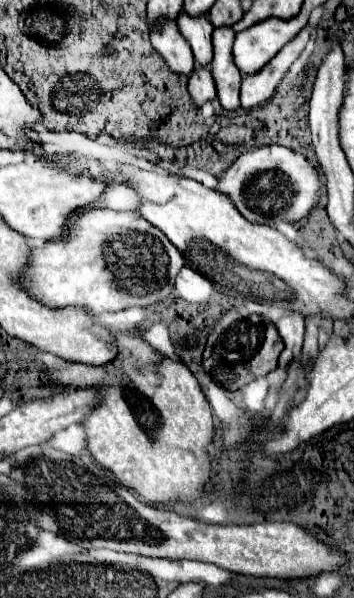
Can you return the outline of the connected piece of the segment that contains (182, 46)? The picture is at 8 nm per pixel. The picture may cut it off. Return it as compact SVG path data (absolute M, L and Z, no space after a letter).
M160 21L150 29L152 47L164 57L168 67L174 73L188 75L194 69L192 49L188 49L188 41L184 41L182 33L178 31L176 21Z

